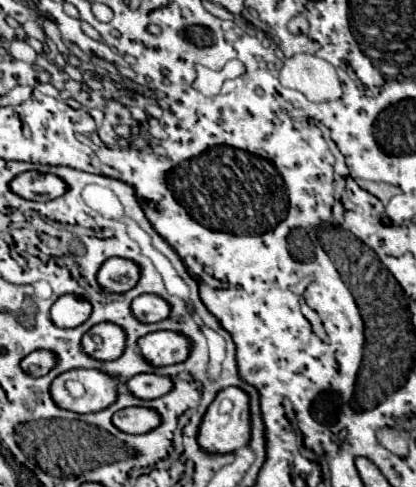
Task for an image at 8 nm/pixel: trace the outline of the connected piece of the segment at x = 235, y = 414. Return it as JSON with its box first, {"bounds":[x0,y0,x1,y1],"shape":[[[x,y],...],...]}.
{"bounds":[199,387,251,453],"shape":[[[239,387],[221,389],[215,401],[209,405],[205,419],[199,427],[199,443],[205,451],[213,453],[229,453],[237,451],[251,441],[251,413],[249,413],[249,395]]]}

